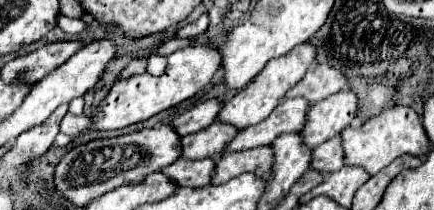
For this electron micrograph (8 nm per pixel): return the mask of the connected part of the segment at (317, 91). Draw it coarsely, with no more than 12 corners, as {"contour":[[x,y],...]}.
{"contour":[[312,65],[284,97],[310,105],[338,93],[346,77]]}

